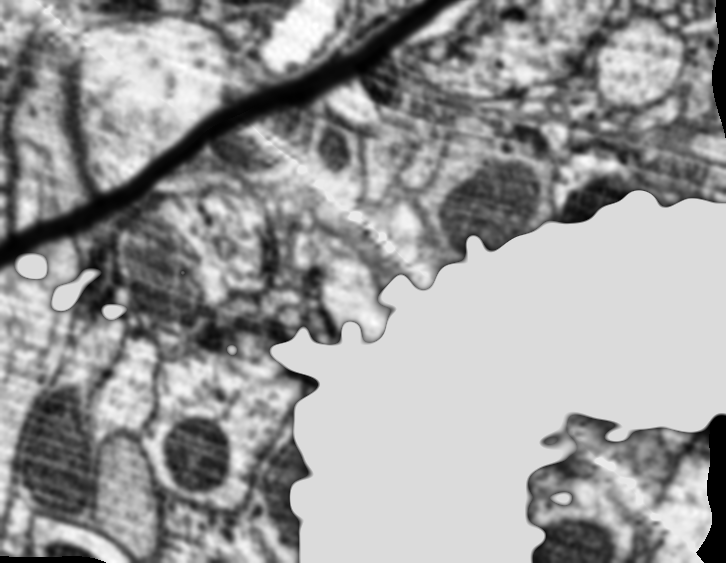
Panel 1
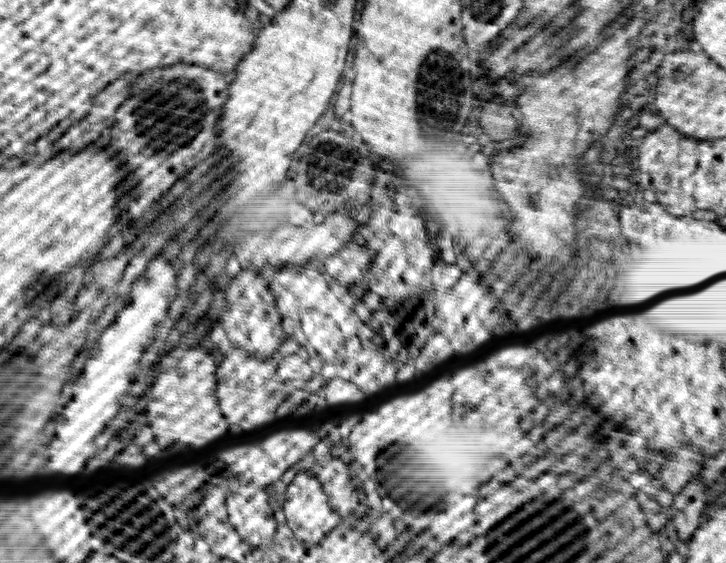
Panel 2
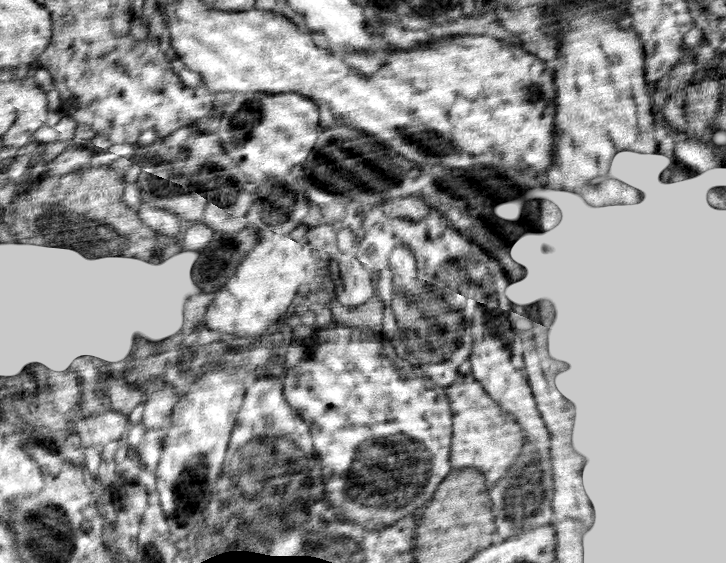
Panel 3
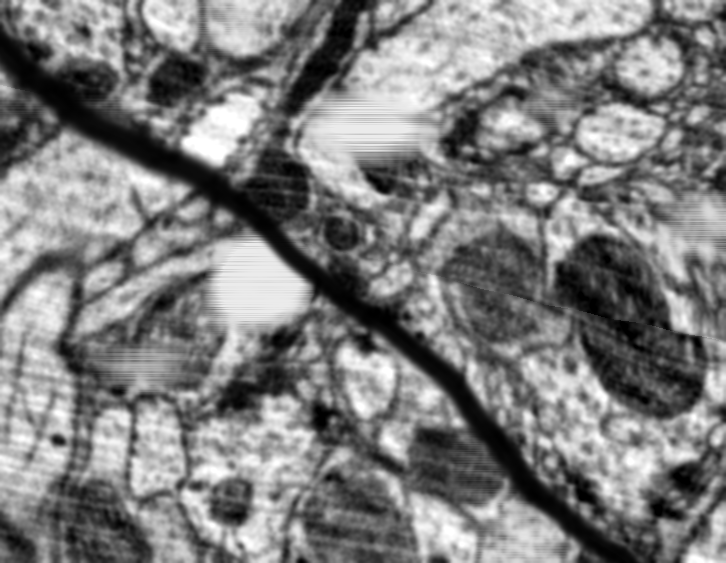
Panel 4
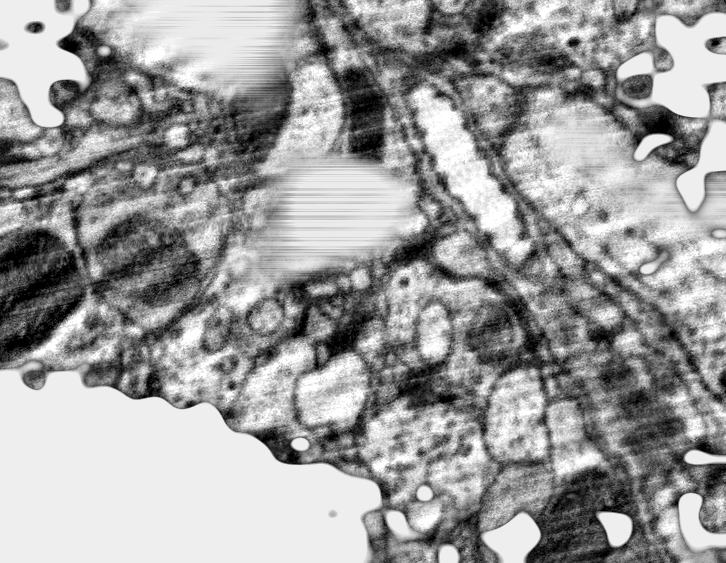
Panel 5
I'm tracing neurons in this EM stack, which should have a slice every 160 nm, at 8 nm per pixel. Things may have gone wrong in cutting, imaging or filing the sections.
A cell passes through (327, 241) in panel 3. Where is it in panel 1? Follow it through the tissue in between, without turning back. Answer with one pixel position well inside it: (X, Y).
(351, 297)

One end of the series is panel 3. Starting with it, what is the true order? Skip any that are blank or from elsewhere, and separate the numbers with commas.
3, 1, 4, 5, 2

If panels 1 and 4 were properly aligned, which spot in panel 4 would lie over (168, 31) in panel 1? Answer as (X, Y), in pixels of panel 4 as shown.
(126, 111)

